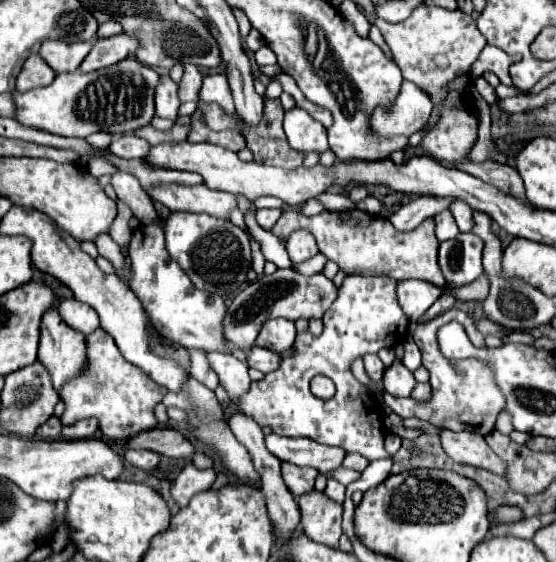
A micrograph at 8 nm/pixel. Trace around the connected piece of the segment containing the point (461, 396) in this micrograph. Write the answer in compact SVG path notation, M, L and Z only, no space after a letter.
M449 309L449 311L441 313L439 317L435 317L433 321L427 321L427 323L411 323L409 333L413 335L415 343L419 345L419 349L423 353L423 365L431 373L431 381L429 381L431 383L431 397L427 401L419 403L411 396L407 398L395 397L385 393L385 403L403 419L405 417L417 417L417 419L427 421L427 423L437 425L437 427L443 425L451 431L471 431L471 433L487 435L495 429L495 419L503 411L503 405L505 405L503 393L499 393L499 387L495 385L495 377L491 377L491 367L487 363L483 363L475 357L455 359L455 361L443 357L443 353L439 351L437 331L439 331L439 327L443 327L449 321L461 323L475 347L487 347L485 335L479 333L473 319L459 309Z

